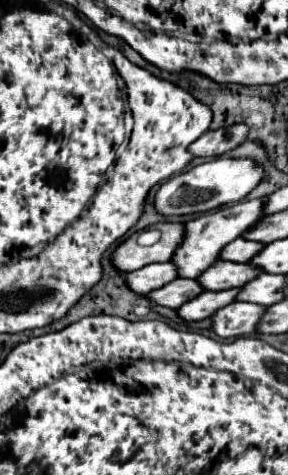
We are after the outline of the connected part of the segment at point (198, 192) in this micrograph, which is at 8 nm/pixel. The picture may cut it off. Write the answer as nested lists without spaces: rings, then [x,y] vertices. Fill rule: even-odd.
[[[215,158],[169,178],[155,196],[155,208],[165,216],[209,212],[223,204],[245,200],[245,196],[255,190],[265,178],[265,168],[251,158]]]

